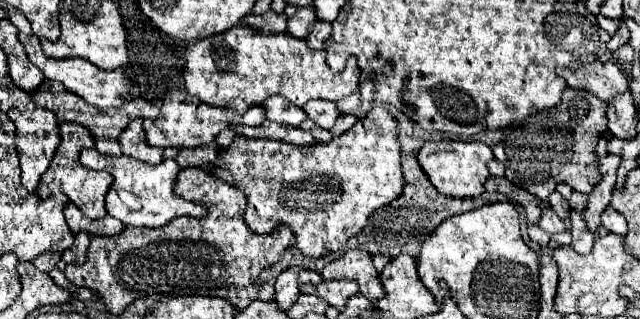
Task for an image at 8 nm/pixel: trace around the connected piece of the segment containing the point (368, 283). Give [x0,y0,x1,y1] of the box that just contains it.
[321,248,385,302]

